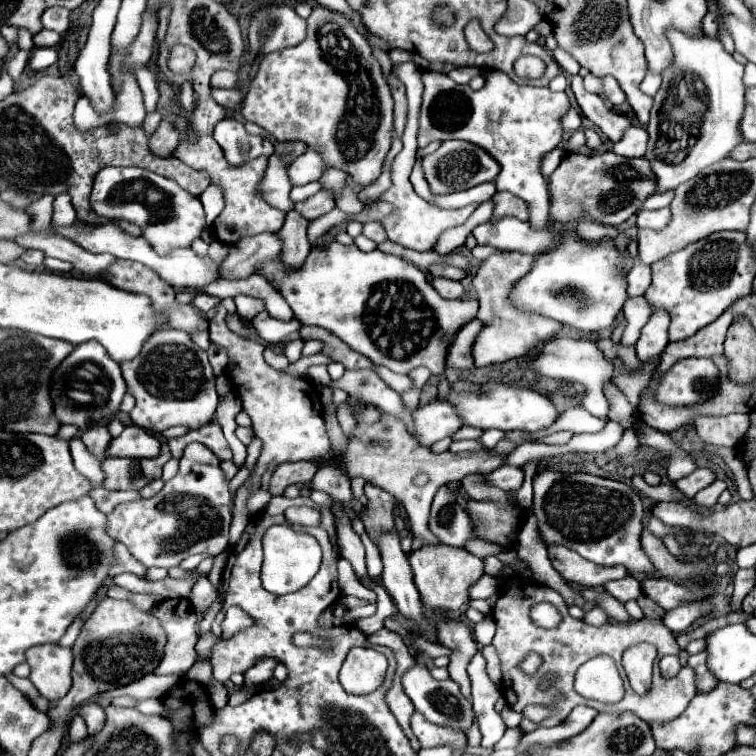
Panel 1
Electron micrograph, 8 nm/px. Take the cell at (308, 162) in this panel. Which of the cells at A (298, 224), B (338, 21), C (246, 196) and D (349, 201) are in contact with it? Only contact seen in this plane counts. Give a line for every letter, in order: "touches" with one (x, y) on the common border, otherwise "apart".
A: apart
B: touches (319, 155)
C: apart
D: apart

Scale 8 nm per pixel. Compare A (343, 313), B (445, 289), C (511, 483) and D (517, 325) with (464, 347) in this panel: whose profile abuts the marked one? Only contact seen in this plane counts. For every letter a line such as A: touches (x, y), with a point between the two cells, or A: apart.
A: touches (453, 338)
B: apart
C: apart
D: touches (474, 340)

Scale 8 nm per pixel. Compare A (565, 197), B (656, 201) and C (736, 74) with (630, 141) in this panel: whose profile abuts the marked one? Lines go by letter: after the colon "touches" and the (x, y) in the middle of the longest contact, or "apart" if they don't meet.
A: touches (623, 155)
B: apart
C: touches (647, 141)

